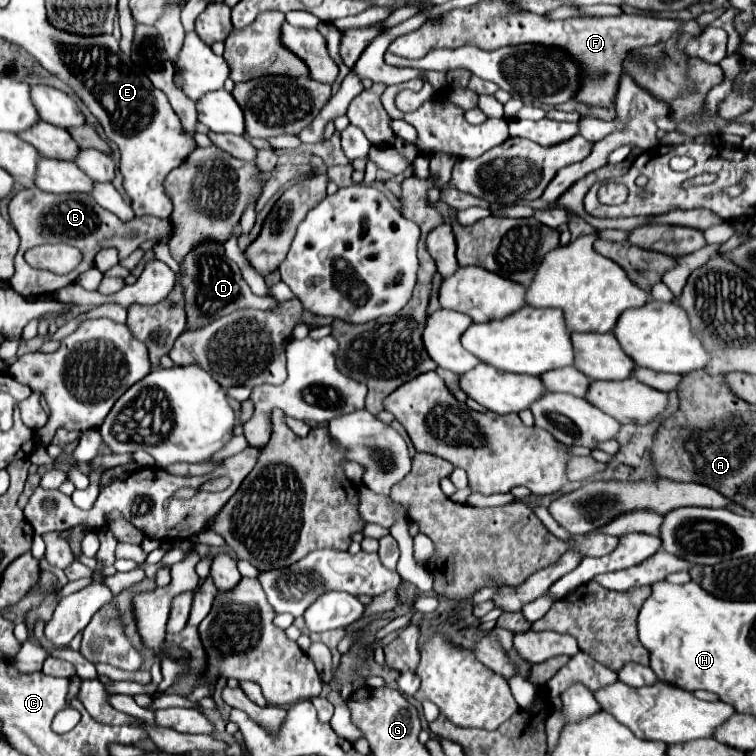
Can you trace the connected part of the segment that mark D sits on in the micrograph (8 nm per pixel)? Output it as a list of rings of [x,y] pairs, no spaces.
[[[202,241],[196,245],[190,253],[184,255],[184,261],[180,263],[182,275],[178,277],[180,287],[184,289],[184,301],[186,301],[186,329],[202,329],[204,325],[210,325],[212,321],[218,321],[220,317],[234,313],[236,309],[254,307],[260,311],[270,311],[280,305],[274,297],[258,297],[250,291],[248,283],[244,281],[240,267],[226,257],[224,245],[216,241]]]

